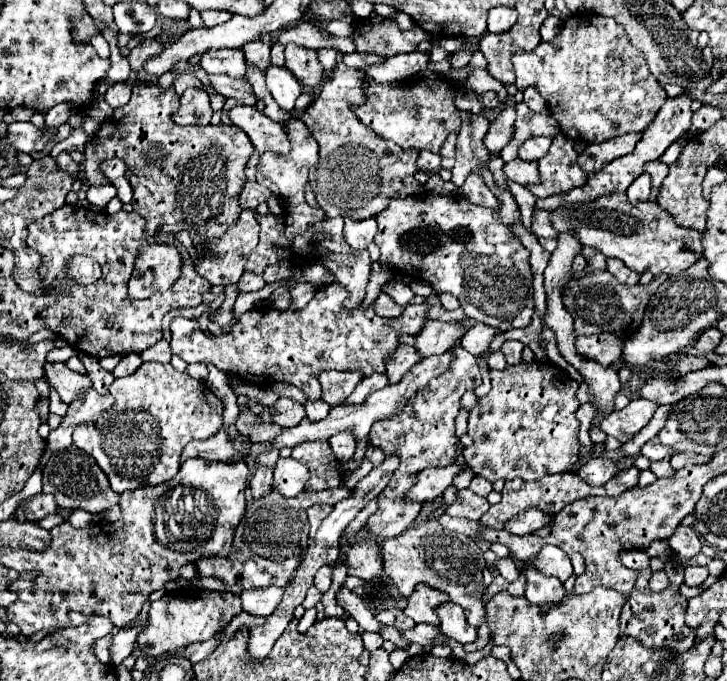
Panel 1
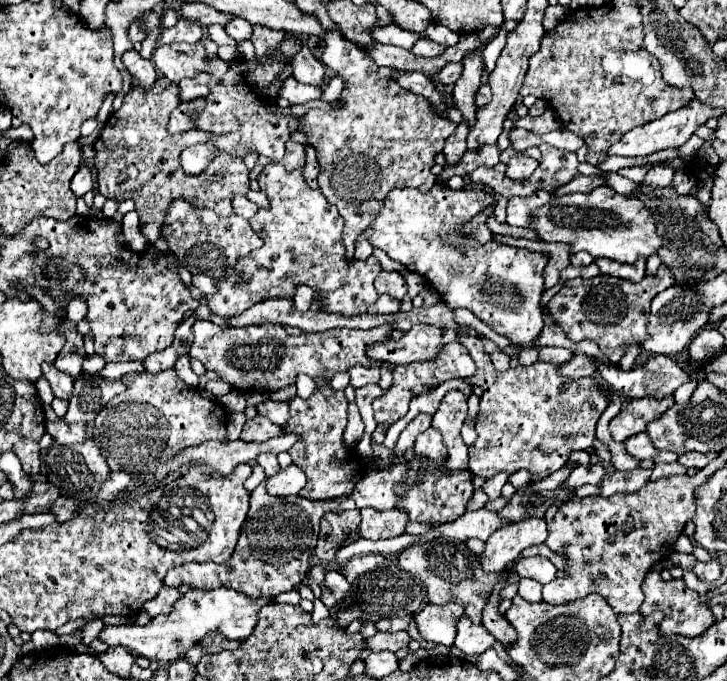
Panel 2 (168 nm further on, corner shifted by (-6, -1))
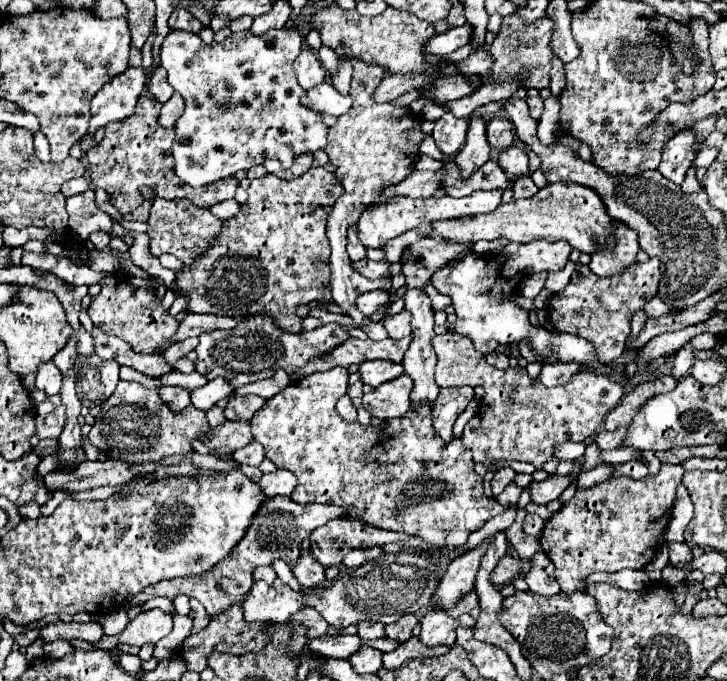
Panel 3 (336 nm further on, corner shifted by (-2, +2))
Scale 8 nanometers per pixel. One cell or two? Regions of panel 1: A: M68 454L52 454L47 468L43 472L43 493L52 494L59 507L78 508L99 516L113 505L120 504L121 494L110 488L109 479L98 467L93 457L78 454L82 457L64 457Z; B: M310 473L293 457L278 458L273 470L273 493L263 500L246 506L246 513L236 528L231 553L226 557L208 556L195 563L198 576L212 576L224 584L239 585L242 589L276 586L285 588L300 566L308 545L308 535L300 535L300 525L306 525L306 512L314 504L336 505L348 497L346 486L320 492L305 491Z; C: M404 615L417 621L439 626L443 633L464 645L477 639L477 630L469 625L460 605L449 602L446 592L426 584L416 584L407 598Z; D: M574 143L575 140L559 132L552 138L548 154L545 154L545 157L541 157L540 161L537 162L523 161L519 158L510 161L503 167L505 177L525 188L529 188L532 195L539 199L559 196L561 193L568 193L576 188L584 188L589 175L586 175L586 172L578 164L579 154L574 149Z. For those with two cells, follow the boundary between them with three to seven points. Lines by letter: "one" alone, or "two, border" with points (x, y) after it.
A: one
B: two, border (304, 490), (296, 496), (289, 497), (283, 496), (276, 490), (273, 491)
C: two, border (448, 602), (441, 602), (434, 608), (433, 612), (438, 619), (439, 626)
D: two, border (537, 162), (539, 182), (529, 188)

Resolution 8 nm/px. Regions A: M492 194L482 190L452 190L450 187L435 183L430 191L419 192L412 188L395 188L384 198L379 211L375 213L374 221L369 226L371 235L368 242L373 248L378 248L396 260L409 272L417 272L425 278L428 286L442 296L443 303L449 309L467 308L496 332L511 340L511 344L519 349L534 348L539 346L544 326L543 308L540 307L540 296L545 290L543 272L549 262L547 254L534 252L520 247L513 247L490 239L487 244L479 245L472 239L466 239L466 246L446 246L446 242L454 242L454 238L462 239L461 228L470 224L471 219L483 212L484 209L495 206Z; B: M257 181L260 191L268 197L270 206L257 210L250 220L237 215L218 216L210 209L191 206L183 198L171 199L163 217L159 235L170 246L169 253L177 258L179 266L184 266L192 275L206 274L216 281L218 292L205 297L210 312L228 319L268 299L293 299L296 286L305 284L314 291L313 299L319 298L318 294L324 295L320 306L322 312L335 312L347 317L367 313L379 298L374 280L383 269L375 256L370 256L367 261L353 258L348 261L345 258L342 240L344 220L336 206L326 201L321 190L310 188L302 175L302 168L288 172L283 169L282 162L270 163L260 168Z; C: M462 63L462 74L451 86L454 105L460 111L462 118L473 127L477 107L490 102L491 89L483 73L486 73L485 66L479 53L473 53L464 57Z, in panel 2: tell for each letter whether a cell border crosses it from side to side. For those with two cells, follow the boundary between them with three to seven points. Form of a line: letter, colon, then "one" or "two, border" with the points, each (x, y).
A: one
B: two, border (249, 220), (250, 228), (261, 239), (262, 244), (243, 255), (222, 277), (215, 280)
C: two, border (485, 79), (477, 88), (473, 98), (473, 102), (477, 106)

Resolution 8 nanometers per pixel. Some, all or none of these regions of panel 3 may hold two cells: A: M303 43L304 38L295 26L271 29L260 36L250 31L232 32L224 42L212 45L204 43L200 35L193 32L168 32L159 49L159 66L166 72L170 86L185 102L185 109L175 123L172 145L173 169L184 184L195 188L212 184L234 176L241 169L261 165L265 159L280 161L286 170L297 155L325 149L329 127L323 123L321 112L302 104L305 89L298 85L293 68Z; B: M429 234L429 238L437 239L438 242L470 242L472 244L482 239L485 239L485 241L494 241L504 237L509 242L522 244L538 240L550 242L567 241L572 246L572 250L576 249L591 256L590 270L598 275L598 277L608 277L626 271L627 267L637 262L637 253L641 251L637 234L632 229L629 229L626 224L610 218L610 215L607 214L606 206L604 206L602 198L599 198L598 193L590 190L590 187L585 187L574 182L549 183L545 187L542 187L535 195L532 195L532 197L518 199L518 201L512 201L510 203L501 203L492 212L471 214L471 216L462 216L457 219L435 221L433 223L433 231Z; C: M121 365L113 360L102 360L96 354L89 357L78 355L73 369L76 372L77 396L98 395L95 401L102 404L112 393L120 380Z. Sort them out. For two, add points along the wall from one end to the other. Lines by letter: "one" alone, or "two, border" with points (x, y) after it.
A: one
B: two, border (617, 222), (614, 226), (614, 245), (612, 247), (600, 247), (591, 256)
C: one

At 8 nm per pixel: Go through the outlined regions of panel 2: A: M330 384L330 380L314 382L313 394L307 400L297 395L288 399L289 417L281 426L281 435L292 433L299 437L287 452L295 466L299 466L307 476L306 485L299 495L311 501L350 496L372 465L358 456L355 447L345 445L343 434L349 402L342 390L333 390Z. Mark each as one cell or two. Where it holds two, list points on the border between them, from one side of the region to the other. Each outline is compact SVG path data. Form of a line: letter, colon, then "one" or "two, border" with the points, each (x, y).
A: one

